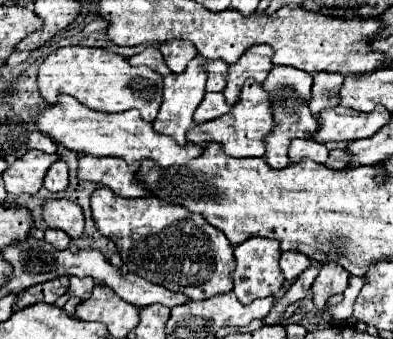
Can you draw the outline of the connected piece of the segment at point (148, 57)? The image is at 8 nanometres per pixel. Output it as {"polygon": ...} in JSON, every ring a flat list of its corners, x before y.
{"polygon":[[145,48,141,54,131,56,131,58,129,58,129,64,131,64,131,66,141,66,141,64,145,64,145,66,149,66,151,70,155,70,157,74,161,74,163,78,171,74,169,66,165,64,165,60,163,60,163,56,161,56,161,52,159,52,157,48]]}

